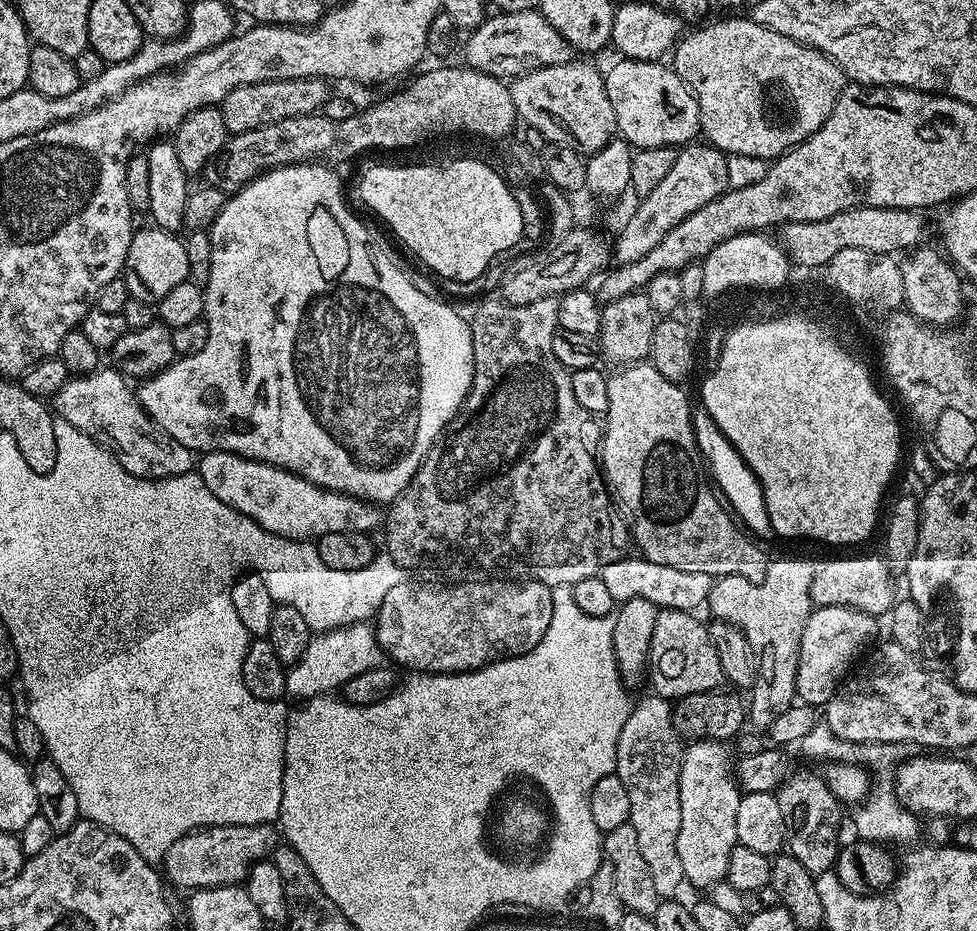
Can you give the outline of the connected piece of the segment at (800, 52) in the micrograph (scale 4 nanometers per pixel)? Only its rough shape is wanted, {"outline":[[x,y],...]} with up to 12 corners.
{"outline":[[740,14],[677,43],[700,132],[771,162],[828,121],[844,69]]}

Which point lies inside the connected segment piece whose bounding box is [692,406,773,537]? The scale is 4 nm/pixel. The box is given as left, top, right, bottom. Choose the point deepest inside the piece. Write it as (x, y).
(738, 485)

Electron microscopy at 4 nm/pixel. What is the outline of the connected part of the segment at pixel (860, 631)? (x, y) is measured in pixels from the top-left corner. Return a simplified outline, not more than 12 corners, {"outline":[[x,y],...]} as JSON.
{"outline":[[856,608],[812,611],[802,630],[796,695],[832,697],[872,636]]}

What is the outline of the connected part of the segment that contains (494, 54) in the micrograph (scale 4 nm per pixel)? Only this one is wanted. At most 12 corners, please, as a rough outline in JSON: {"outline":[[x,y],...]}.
{"outline":[[539,10],[489,15],[463,63],[515,78],[574,49]]}

